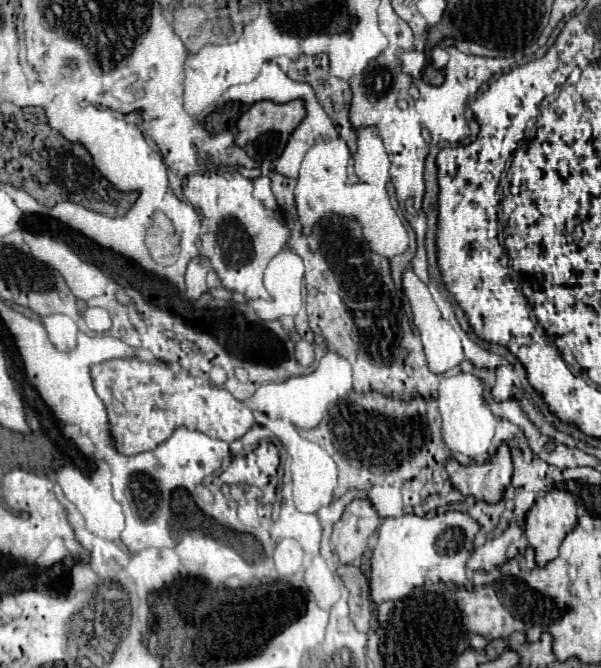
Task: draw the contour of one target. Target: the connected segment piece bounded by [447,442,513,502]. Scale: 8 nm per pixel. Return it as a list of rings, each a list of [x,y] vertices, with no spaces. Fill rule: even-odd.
[[[503,442],[497,452],[483,464],[463,466],[457,460],[447,460],[447,474],[457,490],[477,500],[501,500],[511,482],[511,452]]]

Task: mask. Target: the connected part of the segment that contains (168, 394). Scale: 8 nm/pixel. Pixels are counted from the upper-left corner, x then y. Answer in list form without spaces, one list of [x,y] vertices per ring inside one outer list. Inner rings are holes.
[[[123,358],[97,364],[91,374],[95,392],[107,408],[117,450],[125,456],[157,448],[179,426],[225,442],[243,438],[255,426],[253,412],[235,400],[231,392],[221,386],[197,384],[189,372],[173,366],[155,366],[137,358]]]

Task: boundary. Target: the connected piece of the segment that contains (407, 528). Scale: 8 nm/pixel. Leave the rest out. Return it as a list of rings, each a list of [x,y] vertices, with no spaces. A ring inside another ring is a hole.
[[[447,510],[433,516],[403,514],[399,518],[385,518],[377,530],[379,538],[371,558],[371,600],[375,604],[399,600],[413,588],[423,586],[425,580],[471,588],[471,580],[467,578],[467,560],[475,550],[473,542],[477,532],[477,520],[459,510]]]

